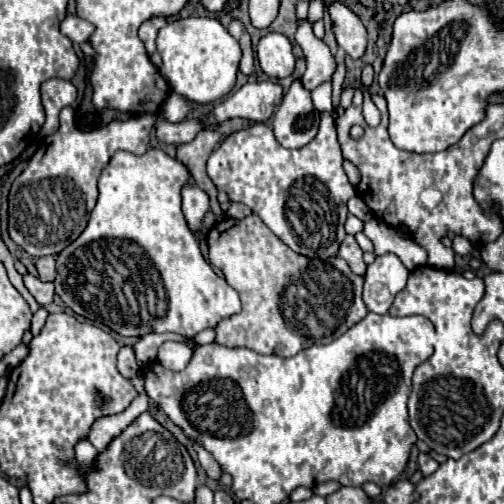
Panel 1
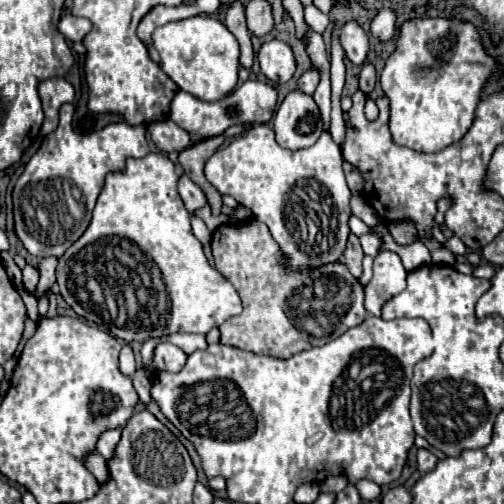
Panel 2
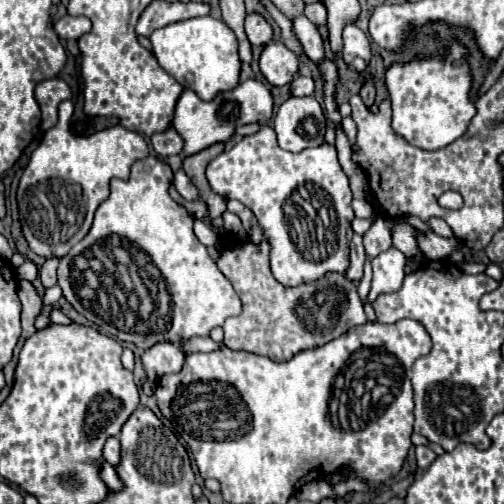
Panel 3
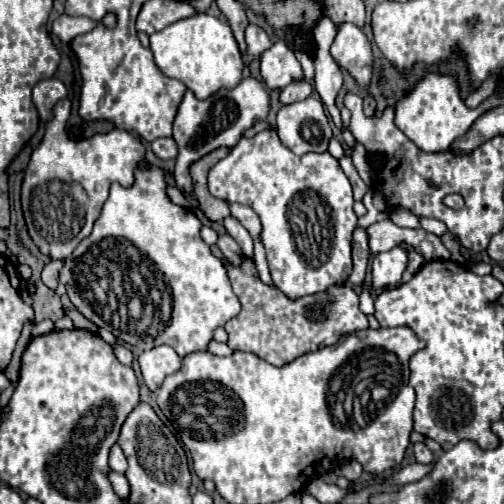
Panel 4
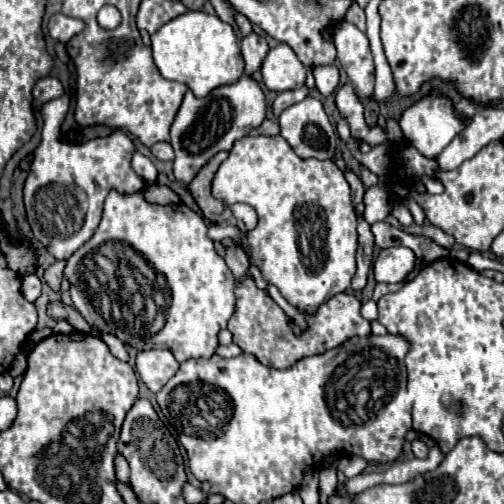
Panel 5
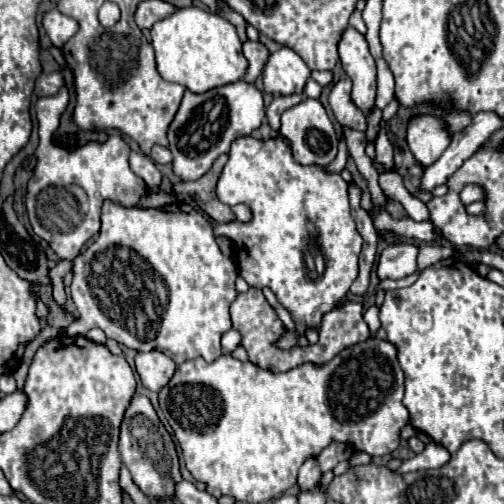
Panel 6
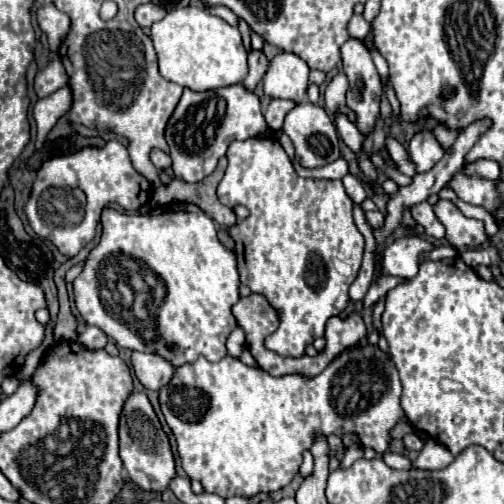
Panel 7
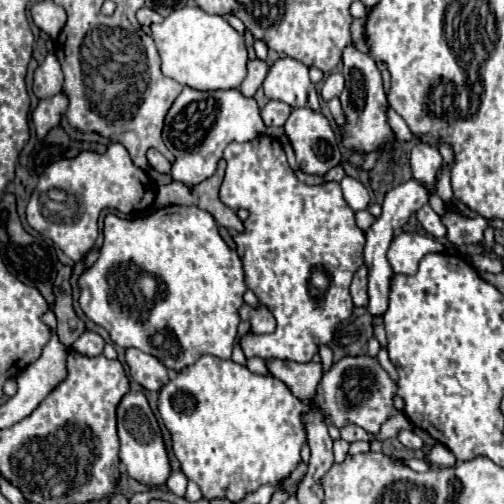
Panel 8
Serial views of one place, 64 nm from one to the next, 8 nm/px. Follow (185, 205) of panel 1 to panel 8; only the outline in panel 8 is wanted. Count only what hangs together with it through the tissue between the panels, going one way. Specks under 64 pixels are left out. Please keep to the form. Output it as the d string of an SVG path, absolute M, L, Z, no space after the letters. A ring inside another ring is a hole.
M184 86L180 96L170 106L162 130L166 148L176 156L170 176L174 182L200 184L214 174L222 152L230 142L248 142L256 136L262 136L264 132L266 126L260 118L260 110L254 98L246 98L238 90L200 92Z

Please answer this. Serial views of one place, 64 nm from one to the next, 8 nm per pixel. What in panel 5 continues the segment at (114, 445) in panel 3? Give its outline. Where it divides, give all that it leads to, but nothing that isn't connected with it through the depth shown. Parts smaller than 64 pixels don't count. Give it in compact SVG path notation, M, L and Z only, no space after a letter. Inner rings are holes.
M122 454L116 456L116 476L118 476L120 482L130 486L130 470L128 470L128 462L126 462L126 458Z

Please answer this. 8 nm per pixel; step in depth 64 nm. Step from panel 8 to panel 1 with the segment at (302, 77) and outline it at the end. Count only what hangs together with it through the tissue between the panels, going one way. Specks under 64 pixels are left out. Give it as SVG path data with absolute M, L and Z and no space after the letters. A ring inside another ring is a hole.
M266 34L260 44L258 44L258 62L260 68L266 76L272 80L282 80L292 76L294 72L294 54L292 54L292 44L286 36L282 34Z

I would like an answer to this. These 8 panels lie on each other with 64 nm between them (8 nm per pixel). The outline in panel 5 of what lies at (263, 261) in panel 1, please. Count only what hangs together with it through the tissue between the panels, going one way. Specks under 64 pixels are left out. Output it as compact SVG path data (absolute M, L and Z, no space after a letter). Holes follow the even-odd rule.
M244 276L244 284L236 286L236 310L228 322L228 330L234 334L234 344L238 344L246 354L252 354L264 366L286 370L306 356L324 354L332 348L342 346L354 336L360 338L370 334L370 322L360 314L360 300L346 292L336 294L326 304L322 304L316 316L306 316L306 322L310 324L310 330L302 332L302 336L296 338L292 332L294 322L264 290L256 288L250 276Z

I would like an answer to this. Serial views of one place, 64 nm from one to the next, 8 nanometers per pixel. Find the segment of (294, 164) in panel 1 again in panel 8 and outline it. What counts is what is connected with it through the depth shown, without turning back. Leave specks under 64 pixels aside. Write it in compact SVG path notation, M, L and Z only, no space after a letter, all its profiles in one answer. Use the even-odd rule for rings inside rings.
M258 136L254 140L248 140L248 142L230 142L228 148L224 150L224 160L226 160L226 176L224 176L224 182L222 182L222 188L220 188L220 200L230 206L232 210L238 210L238 208L246 208L250 212L250 218L244 222L244 232L242 234L236 234L234 236L234 242L236 243L236 251L239 254L244 272L246 272L246 284L248 288L260 298L260 302L274 314L276 318L276 330L272 334L244 334L240 338L240 346L246 354L246 358L262 358L262 360L290 360L290 362L310 362L314 358L314 354L318 354L318 346L322 344L330 344L332 338L334 338L334 332L336 328L346 322L350 316L352 316L352 298L350 298L350 282L352 282L352 276L354 272L362 266L364 258L362 258L362 248L364 248L364 232L356 226L356 220L354 220L354 210L346 204L344 196L342 196L342 188L338 182L326 182L322 186L306 186L306 184L300 184L294 176L294 170L288 166L288 160L286 160L286 154L282 150L282 144L280 140L272 138L272 136Z

